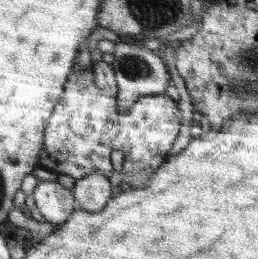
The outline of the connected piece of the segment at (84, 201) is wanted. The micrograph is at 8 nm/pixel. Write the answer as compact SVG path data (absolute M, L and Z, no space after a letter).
M100 172L74 180L70 190L74 193L76 207L86 211L101 212L112 199L110 180Z

